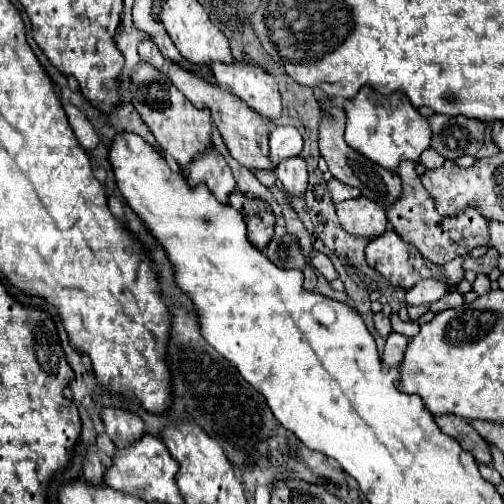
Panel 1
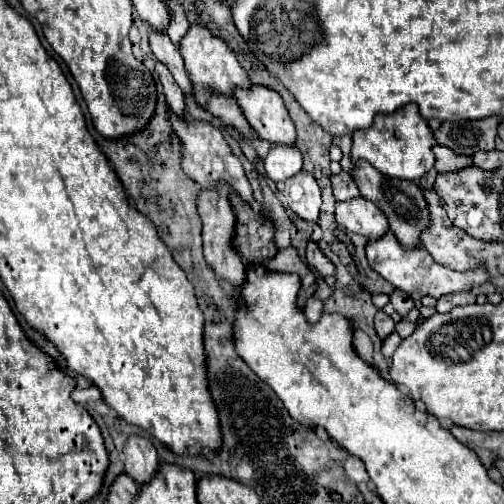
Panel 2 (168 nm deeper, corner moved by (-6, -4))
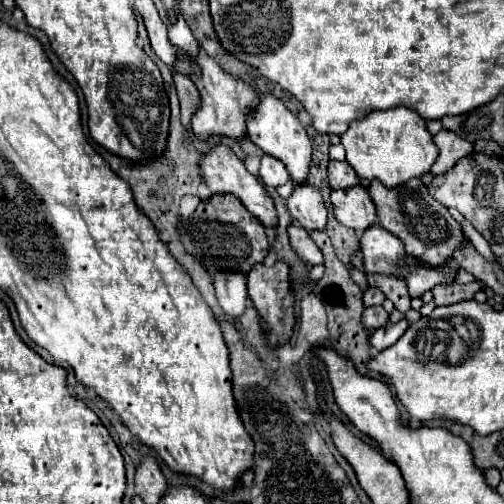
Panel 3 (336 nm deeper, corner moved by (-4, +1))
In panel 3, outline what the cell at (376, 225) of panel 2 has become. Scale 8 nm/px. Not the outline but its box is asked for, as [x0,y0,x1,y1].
[330,184,376,232]

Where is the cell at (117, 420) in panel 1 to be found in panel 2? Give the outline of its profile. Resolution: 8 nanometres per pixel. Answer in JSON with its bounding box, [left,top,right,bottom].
[124,435,160,485]

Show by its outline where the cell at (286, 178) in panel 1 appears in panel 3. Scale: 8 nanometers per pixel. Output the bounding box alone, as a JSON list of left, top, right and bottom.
[288,184,328,230]

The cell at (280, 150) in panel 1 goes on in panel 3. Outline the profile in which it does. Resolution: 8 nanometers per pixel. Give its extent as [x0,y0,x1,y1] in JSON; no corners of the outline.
[260,154,290,186]

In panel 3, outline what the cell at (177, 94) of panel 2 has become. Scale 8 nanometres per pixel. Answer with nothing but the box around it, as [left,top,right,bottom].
[174,72,198,126]

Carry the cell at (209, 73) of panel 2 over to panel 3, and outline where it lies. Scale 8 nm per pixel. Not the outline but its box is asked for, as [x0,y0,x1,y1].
[190,48,258,140]

